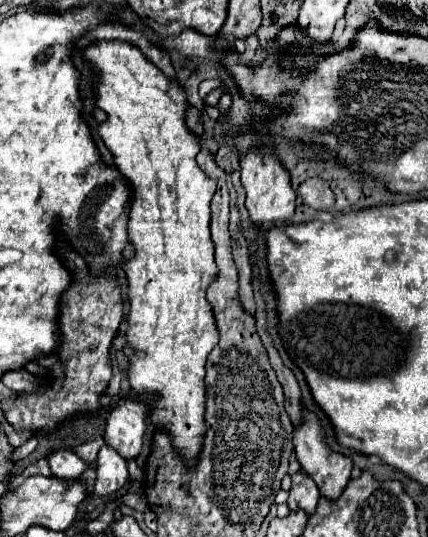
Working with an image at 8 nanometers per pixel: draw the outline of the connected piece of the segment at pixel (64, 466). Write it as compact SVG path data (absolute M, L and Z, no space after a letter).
M57 451L49 455L49 465L55 477L67 479L67 481L77 481L87 469L87 463L81 461L75 453L71 451Z

